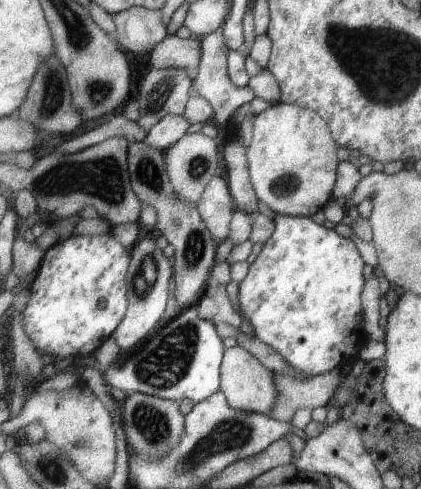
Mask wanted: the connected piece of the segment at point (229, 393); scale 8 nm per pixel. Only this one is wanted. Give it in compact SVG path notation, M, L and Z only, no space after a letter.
M235 345L227 348L221 364L221 390L227 396L229 406L232 406L233 410L257 412L271 418L271 408L277 398L273 373L256 355L251 354L247 347Z

